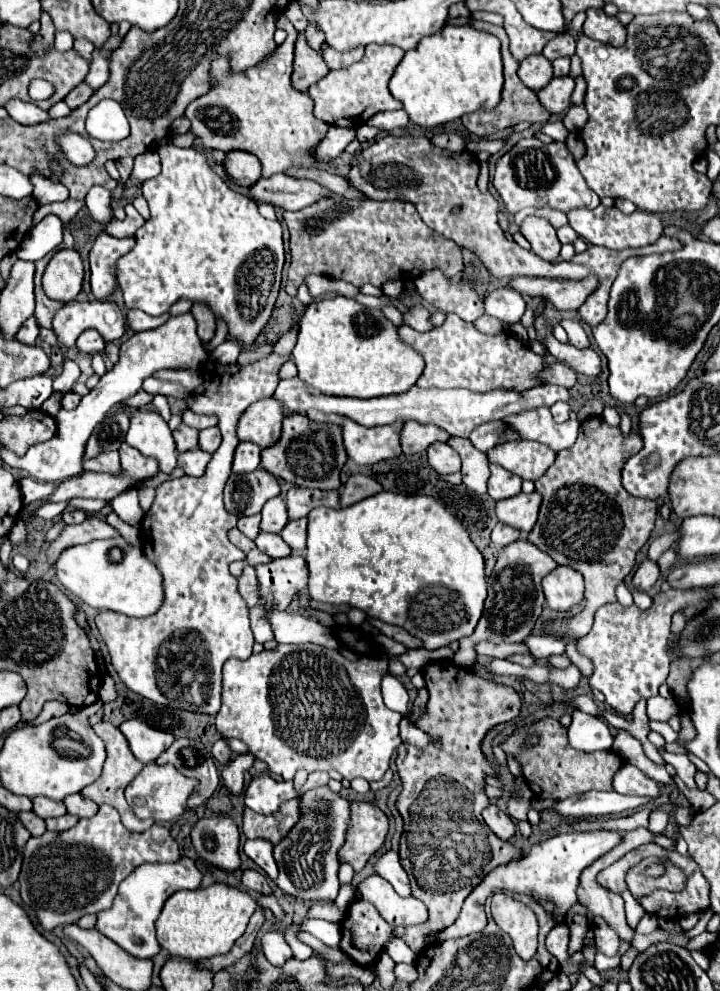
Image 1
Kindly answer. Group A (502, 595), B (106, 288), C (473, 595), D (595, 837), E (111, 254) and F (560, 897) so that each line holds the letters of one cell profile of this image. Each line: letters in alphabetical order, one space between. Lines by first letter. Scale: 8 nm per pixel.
A
B E
C
D F

